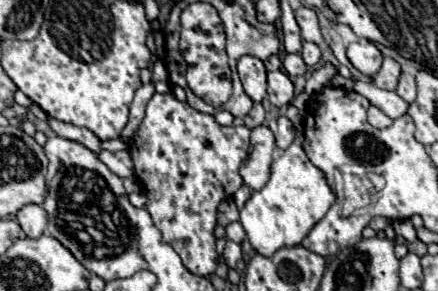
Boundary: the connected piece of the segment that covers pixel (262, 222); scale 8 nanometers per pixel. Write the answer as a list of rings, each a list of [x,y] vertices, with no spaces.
[[[298,135],[294,143],[274,159],[270,181],[260,191],[252,191],[250,199],[240,209],[240,223],[248,241],[264,257],[272,257],[272,253],[282,247],[300,245],[302,239],[310,233],[312,225],[324,217],[336,199],[324,173],[306,157],[302,139],[304,137]]]

